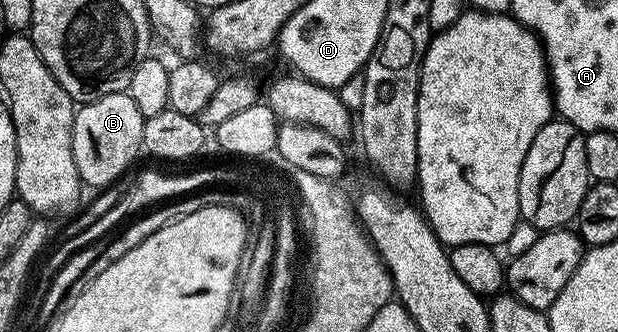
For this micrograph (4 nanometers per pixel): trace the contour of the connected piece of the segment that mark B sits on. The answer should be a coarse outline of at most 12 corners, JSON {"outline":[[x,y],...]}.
{"outline":[[127,91],[79,105],[72,149],[85,185],[112,184],[142,152]]}

